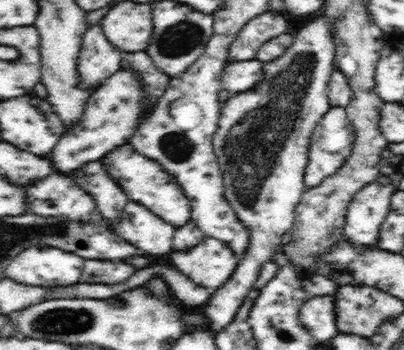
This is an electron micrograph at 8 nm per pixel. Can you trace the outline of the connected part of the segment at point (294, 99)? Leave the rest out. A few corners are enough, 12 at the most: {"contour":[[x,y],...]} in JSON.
{"contour":[[334,25],[298,31],[213,137],[249,231],[204,307],[224,331],[280,251],[331,108]]}

